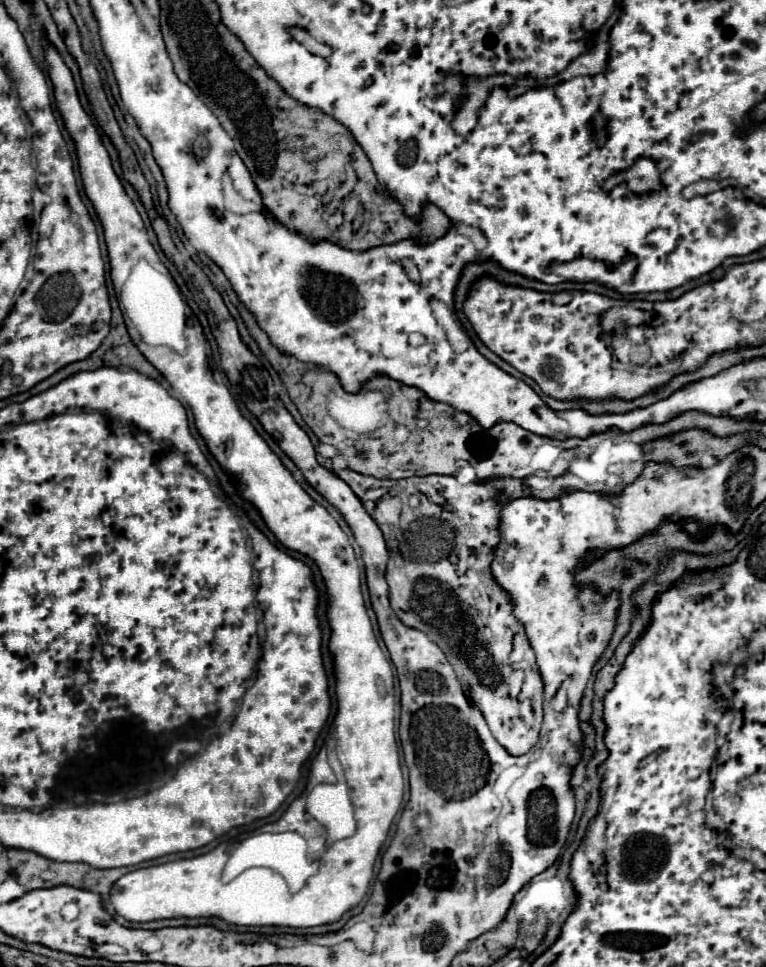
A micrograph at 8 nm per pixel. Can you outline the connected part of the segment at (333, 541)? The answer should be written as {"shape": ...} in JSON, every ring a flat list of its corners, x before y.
{"shape":[[191,313,185,327,185,339,189,345,185,357,169,347,151,347,143,341,139,341,137,347,149,359,149,363,163,373,171,387,177,389,189,403,197,431,205,439,207,449,217,459,217,463,235,477,243,497,259,509,263,521,275,533,275,537,287,549,311,557,319,565,325,579,329,595,327,615,331,623,329,647,335,655,335,677,337,689,341,691,337,691,339,711,333,721,331,737,335,739,337,755,351,791,349,795,355,807,357,833,327,845,327,833,323,825,307,815,305,795,301,795,289,805,277,823,267,823,259,829,273,833,295,831,309,843,309,857,311,861,319,863,319,871,309,877,307,885,299,893,293,895,289,893,287,885,275,885,275,873,267,869,249,869,231,883,221,883,223,859,227,859,227,843,221,843,213,851,193,859,179,859,129,871,113,883,109,901,117,915,135,923,177,917,219,917,229,925,243,927,273,925,303,929,327,925,339,921,343,913,357,907,365,897,373,879,377,855,403,801,403,775,395,737,394,671,375,639,361,595,361,569,349,537,327,513,327,509,315,503,301,489,293,475,283,467,281,459,239,413,229,389,213,381,211,369,207,365,207,339,199,321]]}

